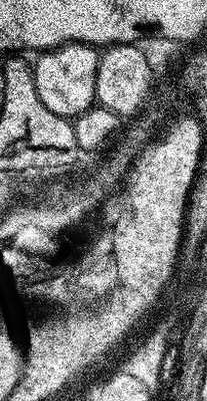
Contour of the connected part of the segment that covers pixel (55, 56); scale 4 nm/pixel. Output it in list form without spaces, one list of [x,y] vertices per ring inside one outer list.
[[[67,42],[65,46],[56,46],[52,50],[43,51],[40,58],[32,66],[34,88],[38,92],[38,100],[50,108],[56,116],[74,120],[82,112],[86,112],[96,102],[96,81],[98,80],[98,60],[101,51],[95,46],[87,46],[84,42]]]

